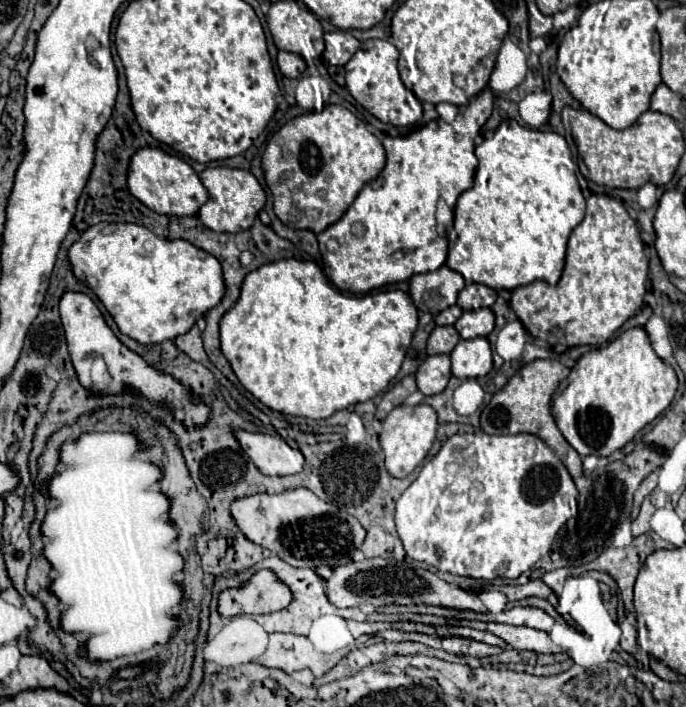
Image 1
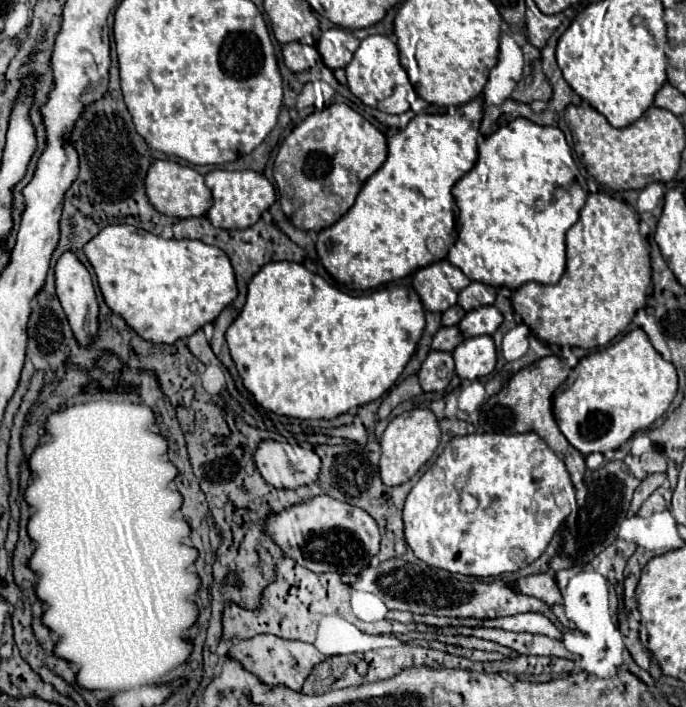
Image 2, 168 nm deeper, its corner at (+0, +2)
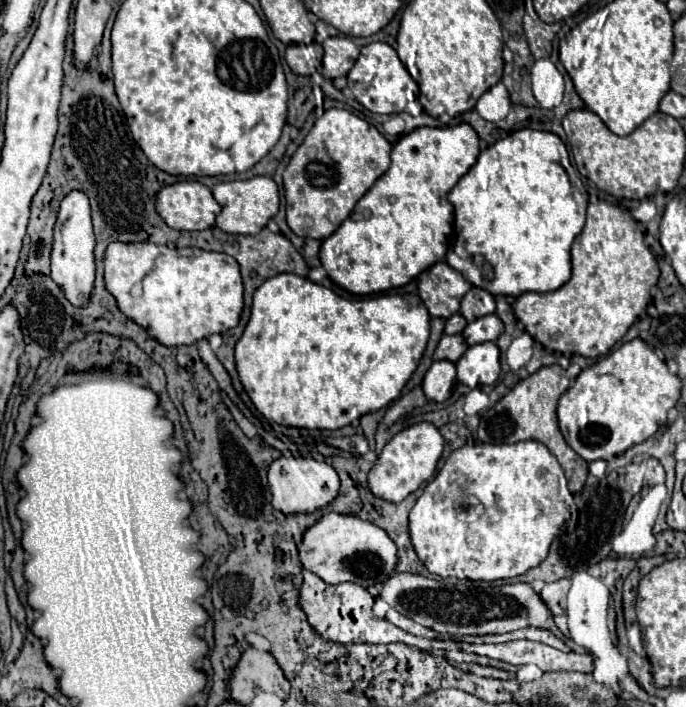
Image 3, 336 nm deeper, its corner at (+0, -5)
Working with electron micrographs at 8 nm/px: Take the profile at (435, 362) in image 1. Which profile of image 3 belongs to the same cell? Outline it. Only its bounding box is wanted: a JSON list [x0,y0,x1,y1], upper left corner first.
[423,360,457,402]

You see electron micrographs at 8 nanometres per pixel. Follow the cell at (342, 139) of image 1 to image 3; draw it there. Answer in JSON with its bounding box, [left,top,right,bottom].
[283,110,391,238]

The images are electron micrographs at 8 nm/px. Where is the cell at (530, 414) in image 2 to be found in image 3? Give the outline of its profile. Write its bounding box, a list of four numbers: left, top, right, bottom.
[479,364,587,494]

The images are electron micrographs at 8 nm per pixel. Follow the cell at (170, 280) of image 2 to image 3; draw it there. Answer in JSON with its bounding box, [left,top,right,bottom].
[103,242,243,346]

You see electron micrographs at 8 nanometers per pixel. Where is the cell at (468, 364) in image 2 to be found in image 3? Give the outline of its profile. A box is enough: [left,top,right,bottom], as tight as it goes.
[457,342,499,388]

